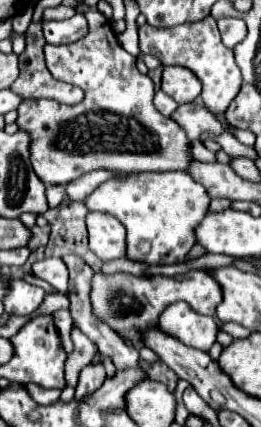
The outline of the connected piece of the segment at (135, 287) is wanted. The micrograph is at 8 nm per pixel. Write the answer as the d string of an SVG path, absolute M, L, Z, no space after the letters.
M191 270L175 278L163 278L163 276L145 278L145 276L129 276L129 274L105 276L103 272L97 272L93 278L91 304L95 306L95 314L99 314L99 318L105 318L105 322L113 330L127 336L135 348L139 348L139 338L135 338L137 330L143 330L143 326L157 324L159 314L169 304L179 300L189 302L193 310L197 310L199 314L213 316L217 304L223 300L223 290L207 270Z

